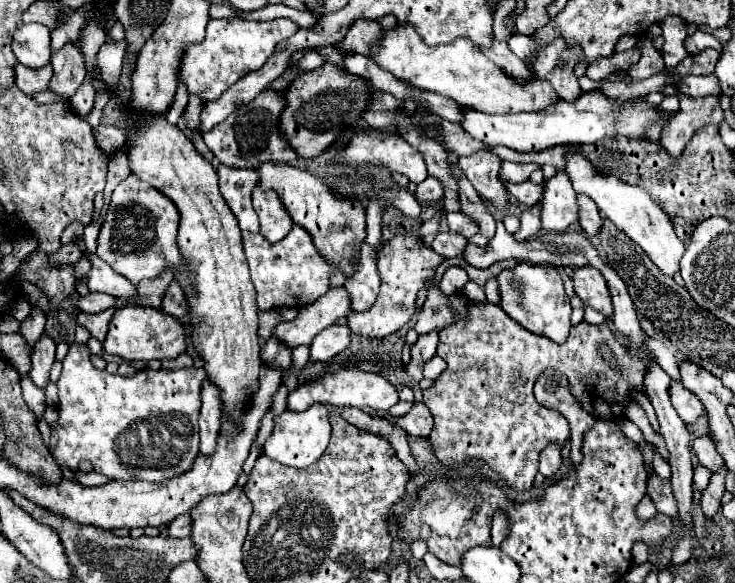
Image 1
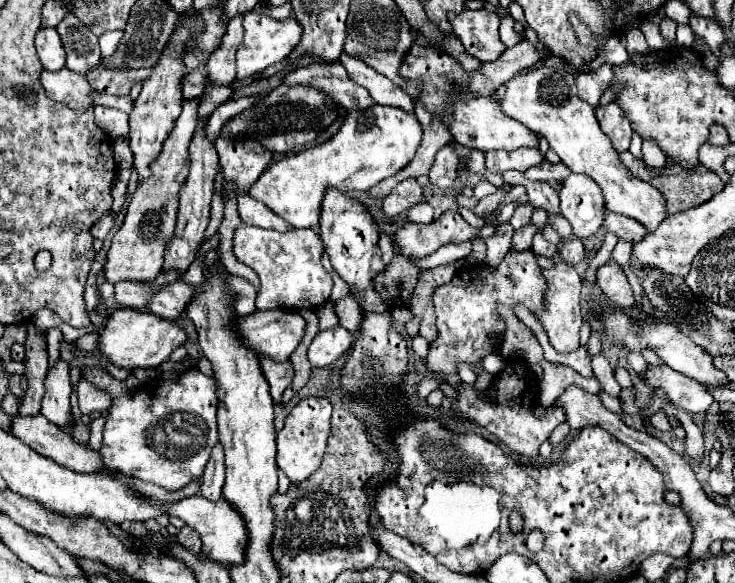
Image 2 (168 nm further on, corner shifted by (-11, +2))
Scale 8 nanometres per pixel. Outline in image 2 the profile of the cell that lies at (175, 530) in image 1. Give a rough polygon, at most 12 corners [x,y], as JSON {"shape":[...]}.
{"shape":[[188,526],[176,534],[176,542],[192,554],[202,552],[202,540]]}

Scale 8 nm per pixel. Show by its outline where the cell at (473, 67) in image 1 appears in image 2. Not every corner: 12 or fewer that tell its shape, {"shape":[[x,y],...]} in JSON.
{"shape":[[548,66],[506,82],[500,106],[540,132],[572,172],[602,188],[610,212],[650,232],[662,194],[630,174],[576,96]]}

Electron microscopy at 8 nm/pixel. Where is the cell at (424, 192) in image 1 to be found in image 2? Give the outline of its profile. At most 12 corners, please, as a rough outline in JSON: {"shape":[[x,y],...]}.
{"shape":[[448,142],[428,176],[440,188],[454,186],[458,154]]}

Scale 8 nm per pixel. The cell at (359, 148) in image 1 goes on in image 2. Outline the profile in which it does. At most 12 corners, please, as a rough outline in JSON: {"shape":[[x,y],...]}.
{"shape":[[414,112],[346,114],[272,162],[250,192],[296,228],[324,192],[370,190],[416,154]]}

